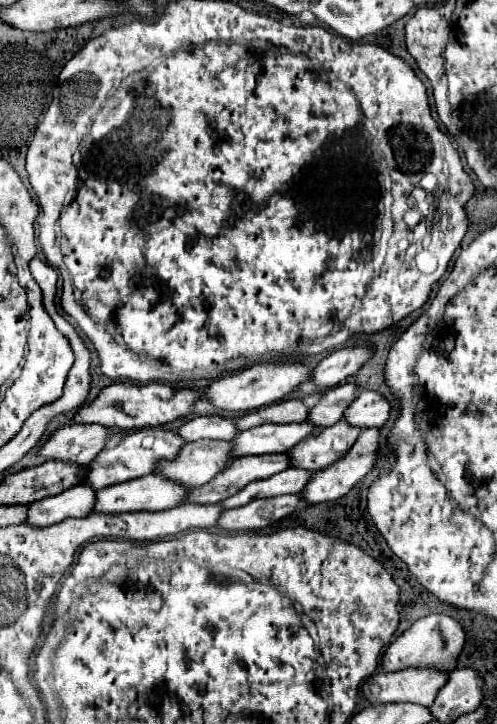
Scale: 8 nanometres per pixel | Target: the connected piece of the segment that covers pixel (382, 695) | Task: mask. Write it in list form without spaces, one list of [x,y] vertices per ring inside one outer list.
[[[401,669],[401,673],[371,675],[363,683],[361,691],[371,703],[401,703],[401,701],[407,703],[409,701],[409,703],[419,703],[419,705],[431,707],[437,697],[437,689],[441,689],[441,685],[445,685],[445,681],[449,681],[449,673],[437,673],[437,669]]]

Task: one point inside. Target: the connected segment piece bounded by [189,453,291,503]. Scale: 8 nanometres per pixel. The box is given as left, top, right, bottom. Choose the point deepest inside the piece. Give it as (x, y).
(244, 470)

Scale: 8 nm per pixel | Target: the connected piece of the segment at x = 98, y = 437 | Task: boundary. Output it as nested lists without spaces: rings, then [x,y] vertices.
[[[75,423],[57,429],[51,439],[39,449],[39,455],[43,459],[89,465],[97,457],[97,453],[107,447],[109,439],[109,429],[101,425]]]

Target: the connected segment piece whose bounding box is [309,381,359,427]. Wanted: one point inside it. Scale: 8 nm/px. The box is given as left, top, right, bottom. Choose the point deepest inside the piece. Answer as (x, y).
(330, 409)

